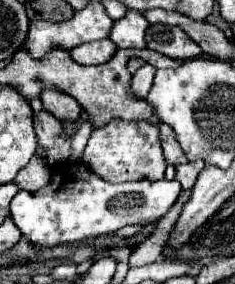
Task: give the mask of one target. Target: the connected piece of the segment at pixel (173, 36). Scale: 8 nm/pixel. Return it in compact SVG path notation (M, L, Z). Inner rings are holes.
M150 25L146 31L146 47L172 59L194 59L202 49L180 29L170 25Z

